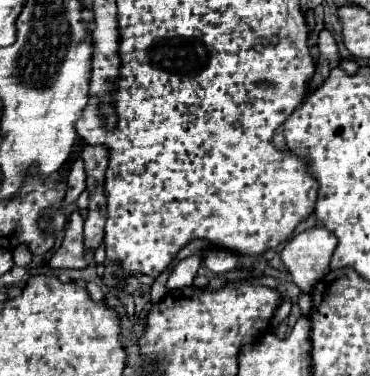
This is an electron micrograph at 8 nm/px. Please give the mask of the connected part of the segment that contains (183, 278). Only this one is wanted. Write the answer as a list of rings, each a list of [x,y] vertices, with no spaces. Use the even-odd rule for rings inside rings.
[[[191,255],[191,257],[179,261],[179,263],[175,265],[175,269],[171,271],[171,275],[169,275],[167,289],[173,291],[173,289],[189,287],[189,285],[193,283],[193,279],[195,279],[195,273],[197,273],[199,265],[201,265],[201,257],[199,257],[199,255]]]

